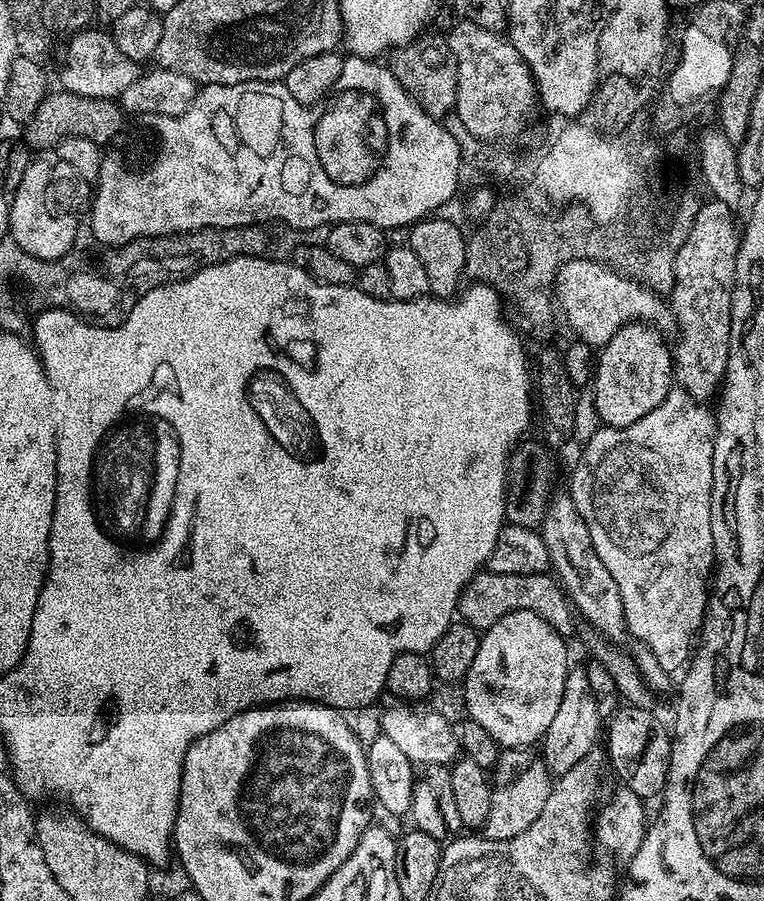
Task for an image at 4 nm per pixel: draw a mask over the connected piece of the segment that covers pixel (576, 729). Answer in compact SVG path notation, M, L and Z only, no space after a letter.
M569 667L558 714L554 714L554 722L550 722L542 741L544 767L552 773L553 777L565 776L570 769L578 766L578 762L588 759L588 755L597 747L596 739L599 736L601 739L602 717L598 712L598 706L595 705L594 694L591 693L590 679L587 678L583 667Z

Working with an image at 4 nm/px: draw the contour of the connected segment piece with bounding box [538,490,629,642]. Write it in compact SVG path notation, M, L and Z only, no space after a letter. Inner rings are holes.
M553 491L538 531L542 542L546 542L546 550L550 554L551 571L579 615L581 617L584 615L592 623L589 625L605 640L627 641L628 627L618 582L610 575L610 570L606 570L602 558L598 558L598 550L594 550L594 542L590 542L590 530L586 526L586 518L578 514L578 506L574 506L571 491Z

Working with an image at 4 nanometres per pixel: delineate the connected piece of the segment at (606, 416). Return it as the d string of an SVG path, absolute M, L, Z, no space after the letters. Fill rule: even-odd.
M637 322L628 324L610 342L605 344L602 349L604 360L597 359L594 364L594 385L596 384L596 412L601 416L603 423L610 428L625 428L638 418L646 418L654 406L666 398L670 385L674 380L674 356L664 345L664 340L660 337L661 329L647 322Z

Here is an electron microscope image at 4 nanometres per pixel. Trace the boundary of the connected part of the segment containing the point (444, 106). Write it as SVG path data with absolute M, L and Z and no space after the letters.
M421 34L409 44L394 48L386 56L386 67L392 71L396 81L406 90L413 102L426 114L444 118L455 109L458 94L458 66L443 35Z

